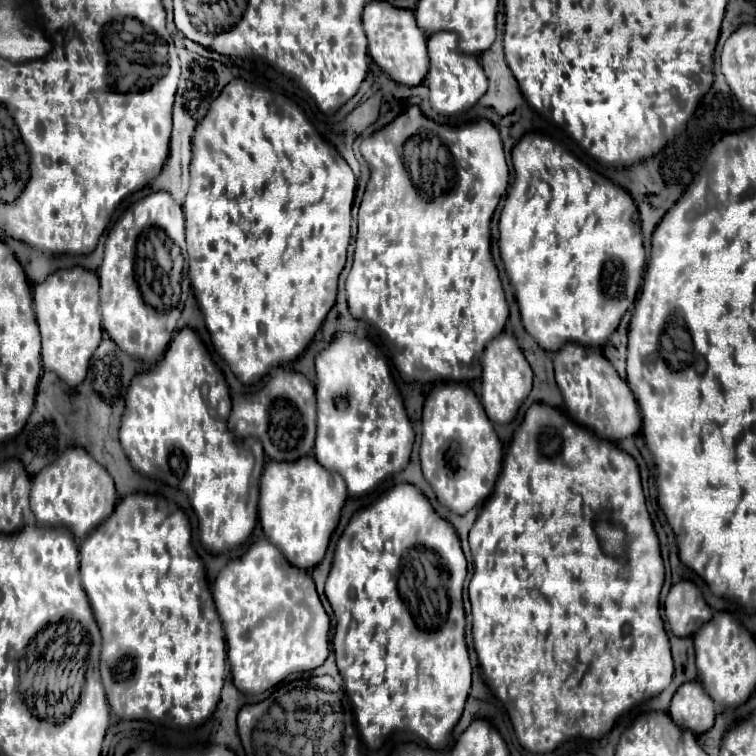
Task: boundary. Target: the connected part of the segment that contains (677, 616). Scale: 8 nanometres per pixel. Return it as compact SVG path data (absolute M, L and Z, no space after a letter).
M680 581L670 589L664 611L676 637L692 637L712 619L712 609L704 603L698 587L690 581Z

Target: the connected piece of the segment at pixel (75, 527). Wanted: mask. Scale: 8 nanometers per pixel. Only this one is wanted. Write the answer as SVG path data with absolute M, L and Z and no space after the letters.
M72 447L66 449L50 467L44 467L36 477L32 477L30 505L40 525L66 527L82 541L114 511L116 489L112 477L100 463L96 463L82 447Z

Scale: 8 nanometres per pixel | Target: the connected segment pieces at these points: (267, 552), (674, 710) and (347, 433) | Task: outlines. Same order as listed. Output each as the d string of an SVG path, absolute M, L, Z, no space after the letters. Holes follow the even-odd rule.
M266 539L230 561L214 583L214 603L226 633L232 681L242 693L264 693L290 673L320 667L328 653L330 619L320 603L312 575L284 561Z
M698 681L684 683L672 697L670 705L670 719L680 727L688 729L694 735L706 733L714 725L714 717L718 713L716 705L704 689L700 689Z
M340 333L336 339L316 357L316 399L318 399L318 433L314 445L314 457L326 471L336 471L346 481L348 495L360 497L374 489L388 475L400 473L412 451L414 431L406 415L402 397L388 375L386 357L370 339L360 339L354 333ZM336 399L344 399L346 405L338 407Z

